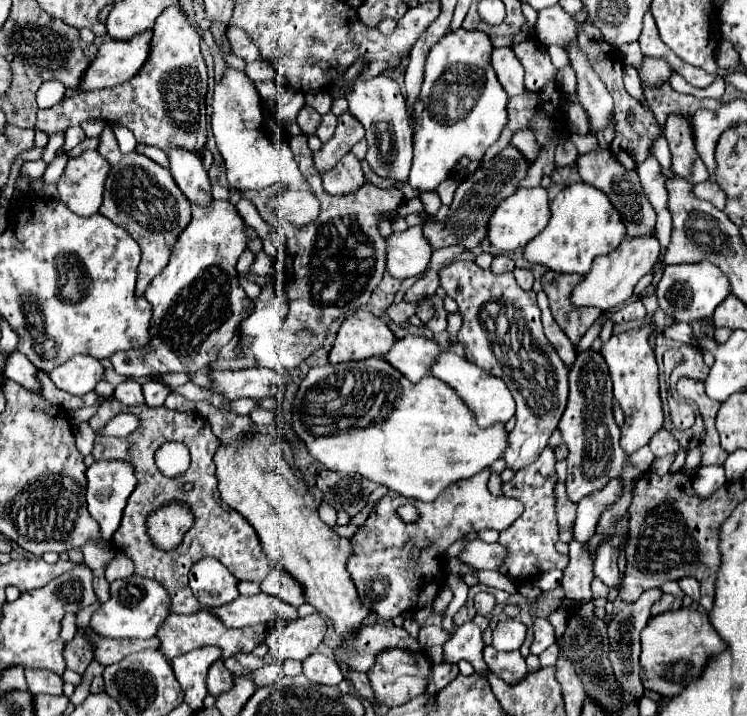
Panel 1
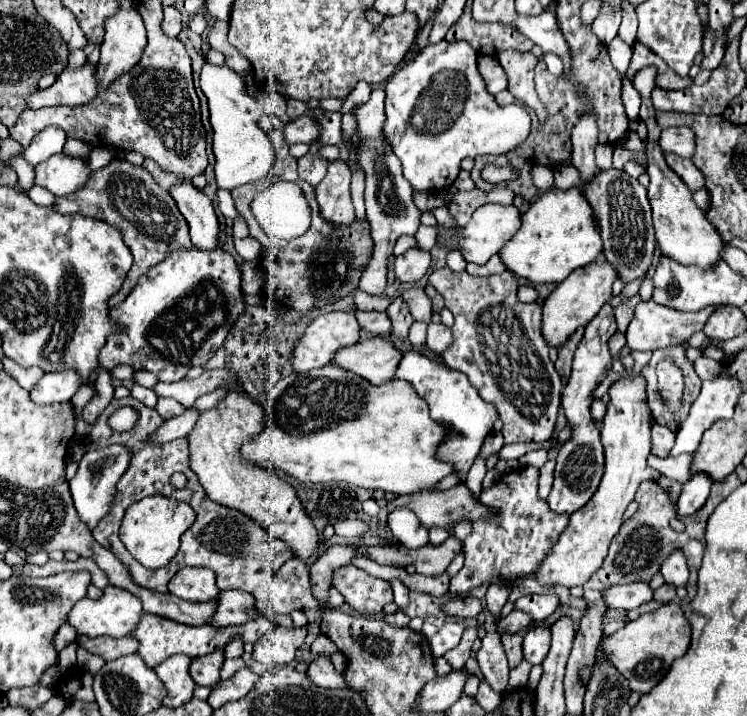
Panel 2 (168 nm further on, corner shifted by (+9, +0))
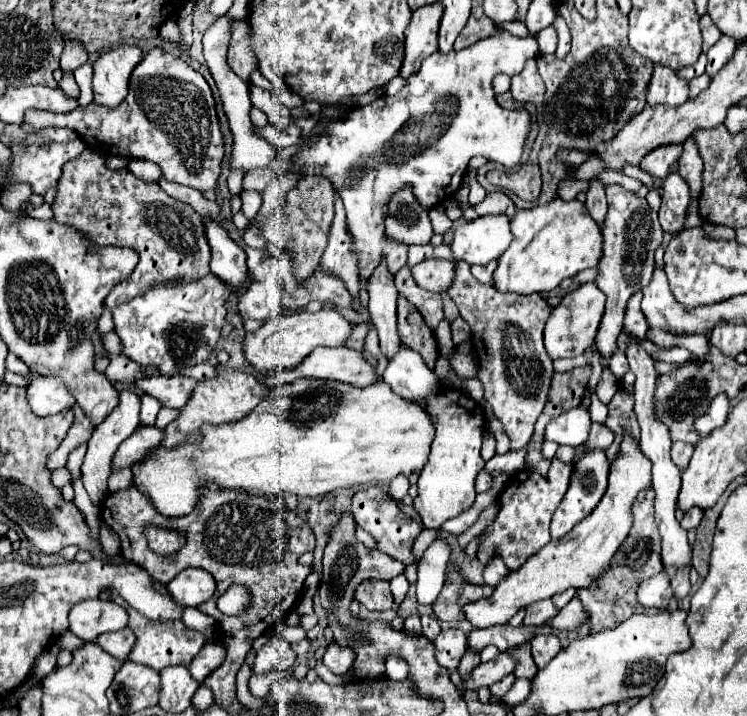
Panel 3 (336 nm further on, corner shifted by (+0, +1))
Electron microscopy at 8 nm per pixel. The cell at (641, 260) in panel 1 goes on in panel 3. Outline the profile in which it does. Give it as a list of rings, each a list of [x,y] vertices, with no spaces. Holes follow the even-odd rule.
[[[587,282],[581,288],[565,294],[565,298],[557,308],[553,308],[545,324],[543,338],[547,354],[553,360],[557,360],[557,358],[575,358],[581,356],[585,350],[589,350],[597,336],[597,328],[603,316],[603,306],[605,306],[605,294],[597,288],[595,282]]]

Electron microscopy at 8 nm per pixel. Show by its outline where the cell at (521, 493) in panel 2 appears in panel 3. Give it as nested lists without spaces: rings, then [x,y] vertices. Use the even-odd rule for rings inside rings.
[[[556,458],[551,461],[547,476],[541,476],[533,470],[519,470],[511,476],[509,484],[499,496],[499,514],[495,522],[487,528],[489,536],[483,538],[481,548],[477,552],[477,558],[481,560],[481,564],[487,564],[497,550],[505,566],[509,570],[517,570],[519,566],[525,564],[529,556],[539,552],[551,540],[551,534],[549,534],[551,516],[565,496],[574,464],[574,462],[561,462]]]

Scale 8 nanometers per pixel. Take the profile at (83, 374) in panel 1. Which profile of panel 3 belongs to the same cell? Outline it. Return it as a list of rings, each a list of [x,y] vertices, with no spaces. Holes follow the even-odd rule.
[[[37,376],[27,386],[27,402],[37,416],[51,416],[69,408],[75,398],[69,394],[61,378]]]

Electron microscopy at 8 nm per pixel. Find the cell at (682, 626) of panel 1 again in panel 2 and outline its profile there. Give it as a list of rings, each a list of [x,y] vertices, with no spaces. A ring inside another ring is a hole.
[[[668,603],[656,609],[654,613],[644,613],[636,621],[630,621],[616,635],[608,637],[602,649],[608,653],[608,659],[614,667],[630,681],[630,689],[638,693],[648,693],[664,679],[664,673],[670,671],[672,663],[686,655],[692,639],[692,627],[680,605]]]

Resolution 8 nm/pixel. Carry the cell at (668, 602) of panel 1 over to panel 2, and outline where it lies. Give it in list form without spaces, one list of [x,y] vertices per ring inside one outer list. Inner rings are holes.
[[[664,583],[660,589],[654,591],[654,599],[658,603],[670,603],[674,597],[676,597],[676,589],[672,585],[668,585],[668,583]]]

